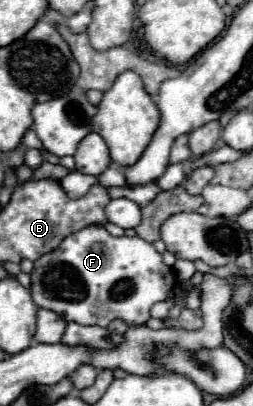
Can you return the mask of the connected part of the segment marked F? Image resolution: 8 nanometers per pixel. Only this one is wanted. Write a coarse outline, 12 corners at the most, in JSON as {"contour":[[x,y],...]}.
{"contour":[[88,226],[34,262],[66,322],[144,324],[176,276],[138,236]]}

